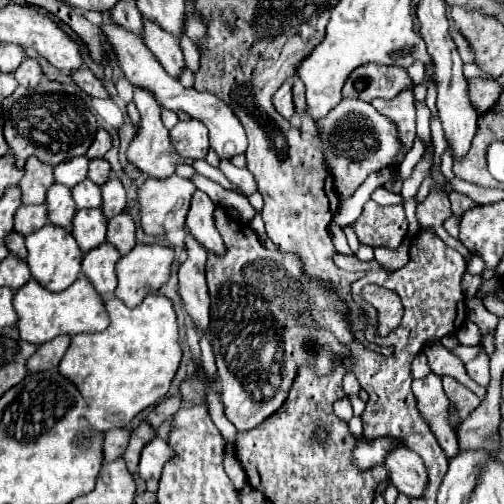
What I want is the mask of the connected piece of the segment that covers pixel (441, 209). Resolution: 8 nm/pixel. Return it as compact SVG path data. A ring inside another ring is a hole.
M432 190L418 206L416 206L416 218L420 222L420 226L424 228L434 228L436 234L442 238L442 242L454 250L458 250L464 258L470 254L464 244L456 238L452 238L446 230L444 230L444 220L448 220L452 216L450 212L450 202L448 202L448 196L444 192L438 192L438 190Z

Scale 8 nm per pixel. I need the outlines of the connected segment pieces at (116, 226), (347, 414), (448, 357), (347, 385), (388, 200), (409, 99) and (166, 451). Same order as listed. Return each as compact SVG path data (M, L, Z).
M118 214L118 218L108 220L108 234L106 240L124 256L136 246L134 238L136 226L128 214Z
M342 398L342 400L336 400L334 402L334 414L338 418L342 418L344 422L348 422L352 418L352 406L350 406L350 400L348 398Z
M432 342L430 346L426 346L424 354L428 356L428 362L434 374L453 377L475 393L481 402L485 399L487 392L485 387L472 381L466 373L464 362L458 356L454 356L450 350L446 350L440 342Z
M350 370L344 374L342 386L344 386L342 390L344 390L344 394L346 394L346 396L352 396L352 394L358 394L358 392L360 392L360 384L358 384L356 376L354 376Z
M378 188L378 190L374 190L372 192L372 196L370 196L374 202L378 202L378 204L402 204L402 198L400 198L400 194L392 194L392 192L388 192L388 190L384 190L384 188Z
M404 88L398 96L394 96L392 100L384 100L384 98L376 98L372 100L372 106L392 118L392 122L398 126L400 130L400 138L402 138L402 144L404 144L404 150L402 154L398 156L398 164L402 162L404 154L410 150L412 146L412 140L416 136L416 108L414 108L414 96L412 96L412 90L410 88Z
M160 438L150 440L144 446L142 454L140 454L140 464L138 464L140 478L144 478L144 480L150 480L150 478L158 480L160 474L162 474L162 466L168 460L170 460L170 448L166 446L166 442L160 440Z

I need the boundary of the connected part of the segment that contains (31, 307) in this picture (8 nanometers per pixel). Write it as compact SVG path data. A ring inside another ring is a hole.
M80 276L72 286L68 286L64 292L48 292L46 288L38 286L38 282L28 280L20 290L16 290L12 306L18 314L18 332L24 342L30 342L34 346L40 346L56 336L74 336L80 332L102 332L108 326L106 310L102 310L104 300L98 296L98 292L90 286L90 282Z

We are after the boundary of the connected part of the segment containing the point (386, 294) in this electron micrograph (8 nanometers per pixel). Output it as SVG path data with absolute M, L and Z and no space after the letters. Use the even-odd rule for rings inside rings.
M370 284L363 288L362 298L378 312L380 336L386 336L400 325L404 310L399 296L394 291Z

